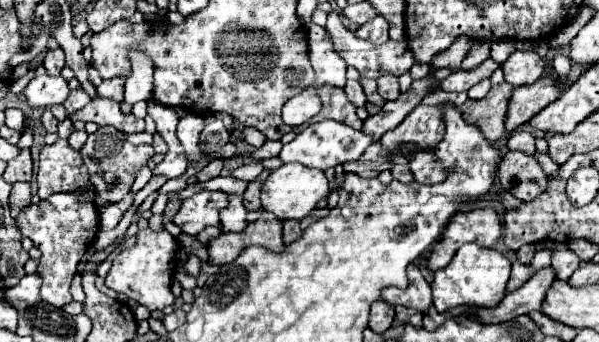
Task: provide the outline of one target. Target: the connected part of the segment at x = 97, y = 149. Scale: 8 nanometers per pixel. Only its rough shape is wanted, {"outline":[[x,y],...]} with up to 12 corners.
{"outline":[[92,133],[80,149],[96,193],[118,203],[156,155],[124,133]]}

